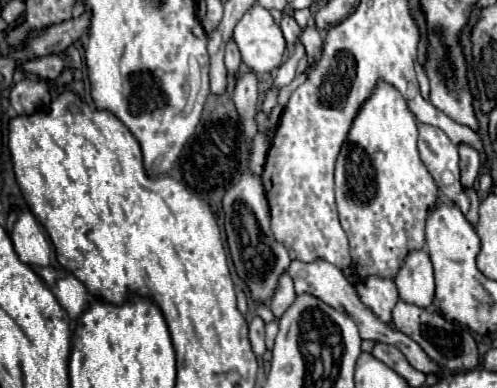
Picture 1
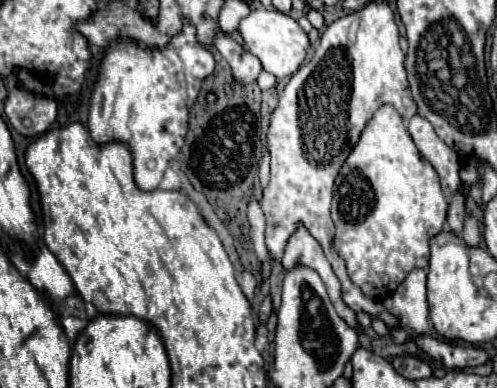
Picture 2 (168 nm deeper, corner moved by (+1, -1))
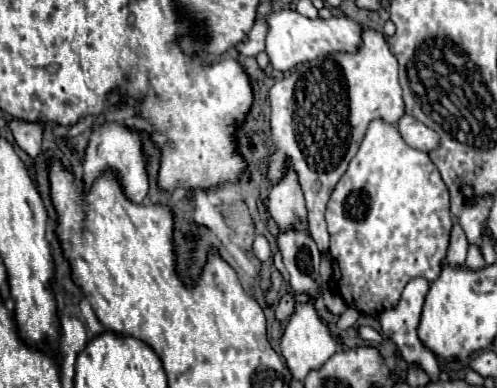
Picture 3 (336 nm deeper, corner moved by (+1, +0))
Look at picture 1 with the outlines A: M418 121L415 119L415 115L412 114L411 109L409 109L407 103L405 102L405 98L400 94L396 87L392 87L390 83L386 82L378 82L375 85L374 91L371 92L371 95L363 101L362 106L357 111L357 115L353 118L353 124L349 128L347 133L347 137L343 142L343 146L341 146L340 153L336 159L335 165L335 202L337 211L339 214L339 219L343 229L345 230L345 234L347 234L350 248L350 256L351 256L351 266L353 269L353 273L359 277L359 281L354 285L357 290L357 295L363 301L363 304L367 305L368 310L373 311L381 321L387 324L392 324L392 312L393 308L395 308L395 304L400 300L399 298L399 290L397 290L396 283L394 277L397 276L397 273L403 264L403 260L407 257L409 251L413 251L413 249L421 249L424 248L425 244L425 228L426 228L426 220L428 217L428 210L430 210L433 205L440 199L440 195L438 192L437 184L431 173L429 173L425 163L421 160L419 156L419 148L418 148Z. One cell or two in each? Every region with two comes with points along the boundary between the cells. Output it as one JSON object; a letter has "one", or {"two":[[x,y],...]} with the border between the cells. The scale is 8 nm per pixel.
{"A":{"two":[[359,278],[366,277],[369,274],[393,278]]}}

